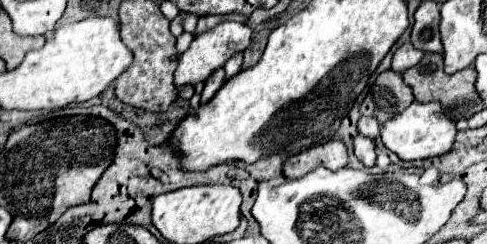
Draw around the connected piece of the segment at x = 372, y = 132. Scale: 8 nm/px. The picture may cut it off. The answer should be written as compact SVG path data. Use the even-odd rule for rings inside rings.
M361 117L357 127L359 127L359 133L363 137L369 137L369 139L377 139L379 137L379 123L373 117Z

